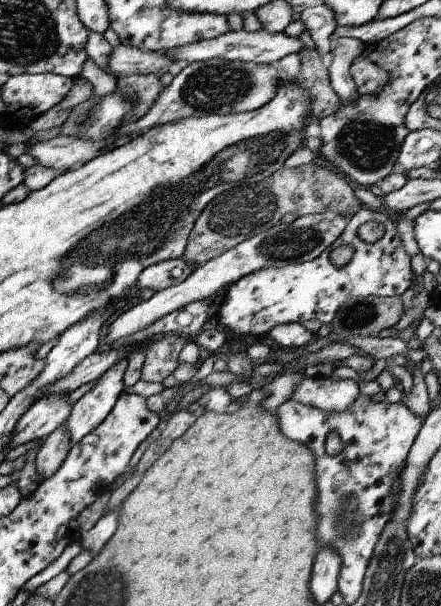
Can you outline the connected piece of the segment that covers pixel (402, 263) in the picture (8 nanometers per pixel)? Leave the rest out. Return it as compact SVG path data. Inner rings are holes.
M362 208L351 217L347 228L335 243L327 246L314 260L289 264L283 268L263 268L231 284L219 308L218 328L259 340L279 324L302 324L313 319L319 320L322 325L330 324L347 298L402 296L413 282L411 262L401 244L401 236L392 215ZM369 221L385 227L385 235L375 244L367 244L359 238L358 228ZM348 244L355 250L351 262L337 268L331 263L330 253L334 248Z

